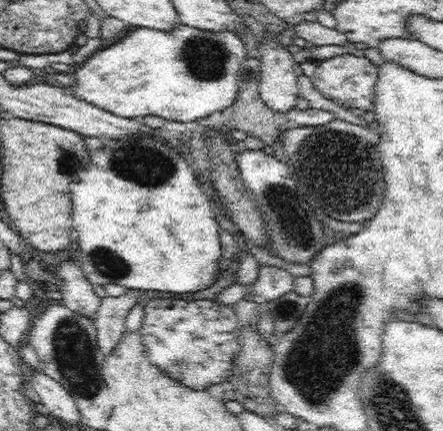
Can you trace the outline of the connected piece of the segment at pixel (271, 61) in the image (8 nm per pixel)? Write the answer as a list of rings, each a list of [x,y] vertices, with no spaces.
[[[265,38],[258,48],[260,79],[258,89],[261,100],[277,115],[285,115],[299,98],[297,78],[293,71],[293,55],[277,40]]]

